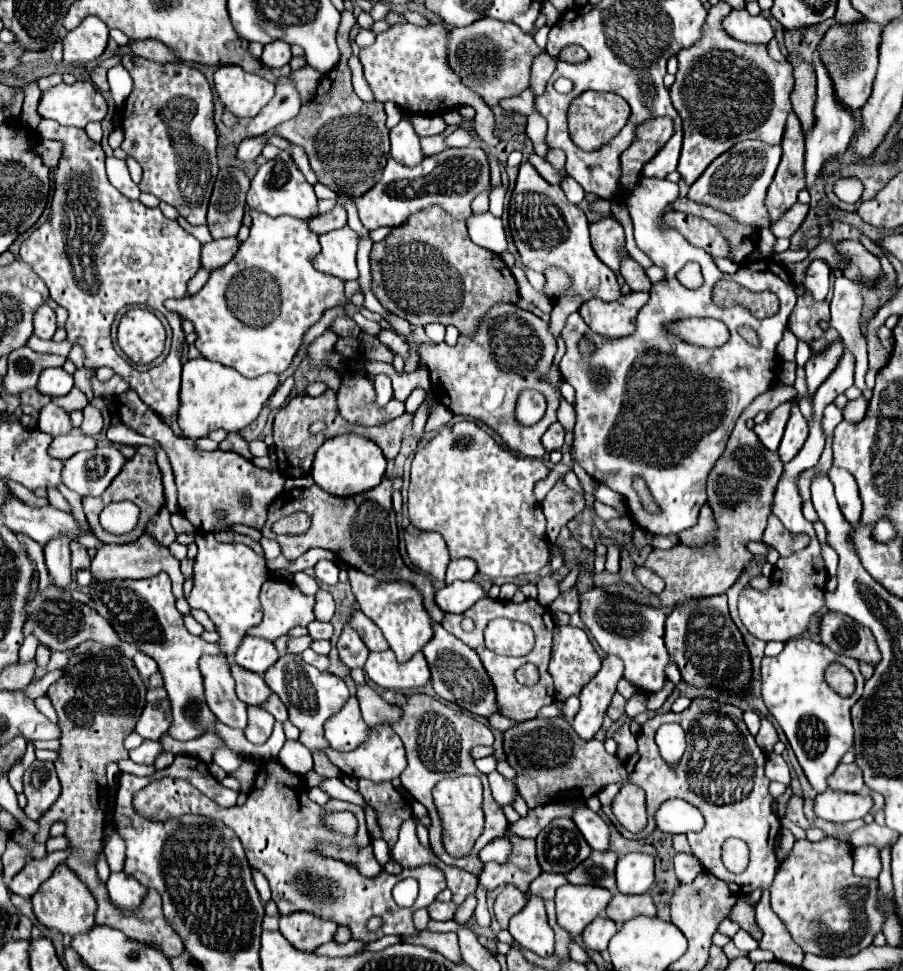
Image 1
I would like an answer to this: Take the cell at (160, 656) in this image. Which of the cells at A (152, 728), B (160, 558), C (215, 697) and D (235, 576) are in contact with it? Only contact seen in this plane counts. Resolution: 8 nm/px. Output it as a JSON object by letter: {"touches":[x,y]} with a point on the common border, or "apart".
{"A":{"touches":[170,713]},"B":{"touches":[142,578]},"C":{"touches":[203,683]},"D":{"touches":[221,648]}}

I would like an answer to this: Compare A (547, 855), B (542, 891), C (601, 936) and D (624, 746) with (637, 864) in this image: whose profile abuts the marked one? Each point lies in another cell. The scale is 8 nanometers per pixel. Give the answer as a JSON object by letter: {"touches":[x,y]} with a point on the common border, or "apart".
{"A":"apart","B":"apart","C":"apart","D":"apart"}

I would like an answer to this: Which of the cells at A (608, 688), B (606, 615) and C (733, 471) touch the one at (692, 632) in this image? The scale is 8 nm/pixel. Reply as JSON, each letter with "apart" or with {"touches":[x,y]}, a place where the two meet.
{"A":"apart","B":{"touches":[663,638]},"C":{"touches":[694,596]}}

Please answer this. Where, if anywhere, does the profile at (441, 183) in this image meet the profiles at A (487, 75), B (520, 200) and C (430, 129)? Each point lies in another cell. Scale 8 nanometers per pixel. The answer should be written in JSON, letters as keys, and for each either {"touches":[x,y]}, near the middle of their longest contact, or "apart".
{"A":"apart","B":"apart","C":"apart"}

